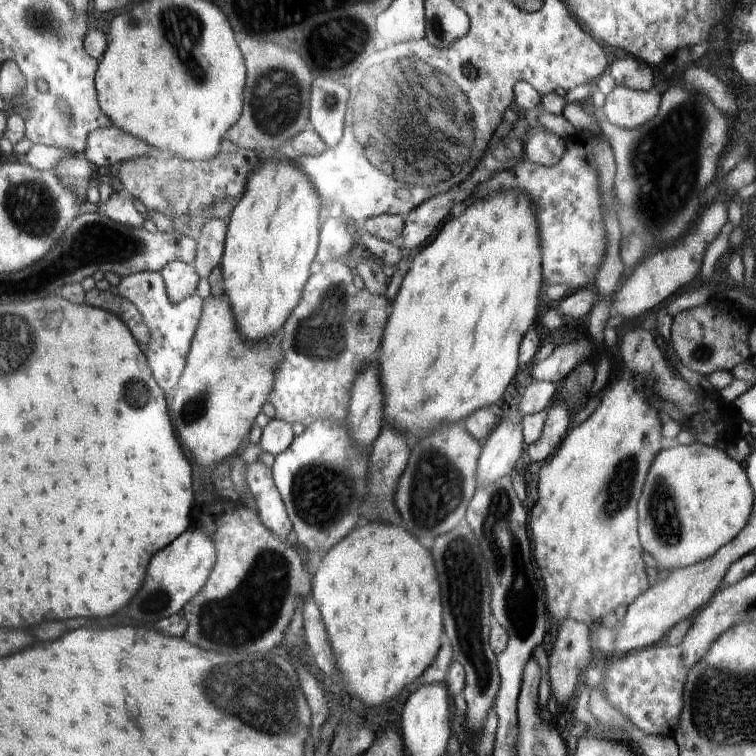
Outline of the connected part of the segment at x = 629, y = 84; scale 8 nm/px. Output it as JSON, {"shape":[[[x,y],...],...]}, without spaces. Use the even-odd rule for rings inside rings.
{"shape":[[[630,56],[624,60],[614,60],[607,72],[616,81],[617,86],[626,86],[630,90],[646,92],[652,90],[654,84],[651,68]]]}

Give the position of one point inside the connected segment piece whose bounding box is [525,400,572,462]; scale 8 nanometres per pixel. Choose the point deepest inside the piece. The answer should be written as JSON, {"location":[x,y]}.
{"location":[555,429]}

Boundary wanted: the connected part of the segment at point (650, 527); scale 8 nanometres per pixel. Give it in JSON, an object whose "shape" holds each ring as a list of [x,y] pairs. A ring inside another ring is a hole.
{"shape":[[[702,443],[674,446],[657,456],[638,502],[638,536],[642,548],[658,562],[659,569],[685,568],[711,558],[718,550],[738,537],[746,526],[754,506],[755,496],[744,463],[732,460],[725,450]]]}

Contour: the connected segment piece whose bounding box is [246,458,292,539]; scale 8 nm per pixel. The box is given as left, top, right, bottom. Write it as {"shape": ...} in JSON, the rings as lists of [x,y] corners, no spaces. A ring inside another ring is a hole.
{"shape":[[[257,458],[247,464],[246,478],[249,489],[256,499],[260,522],[274,536],[285,539],[292,531],[292,522],[276,490],[271,469]]]}

